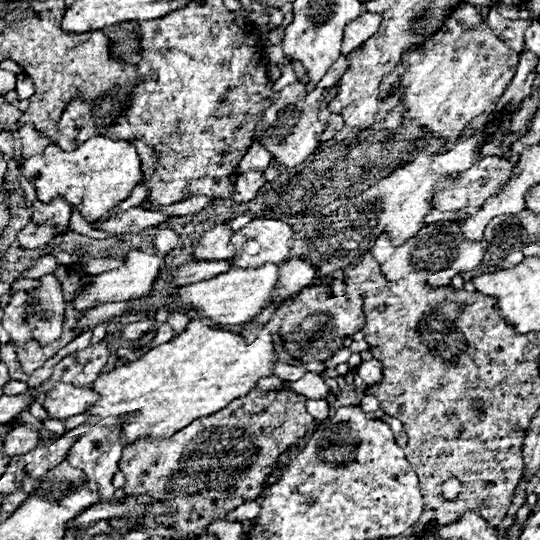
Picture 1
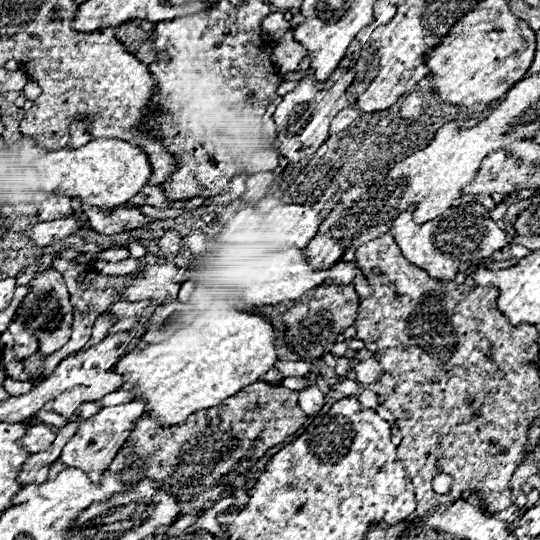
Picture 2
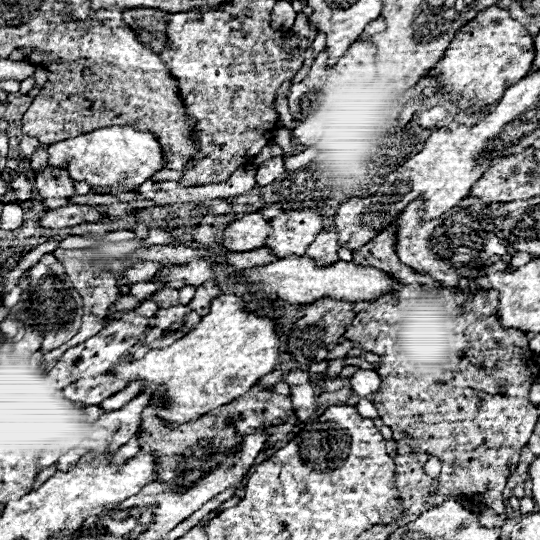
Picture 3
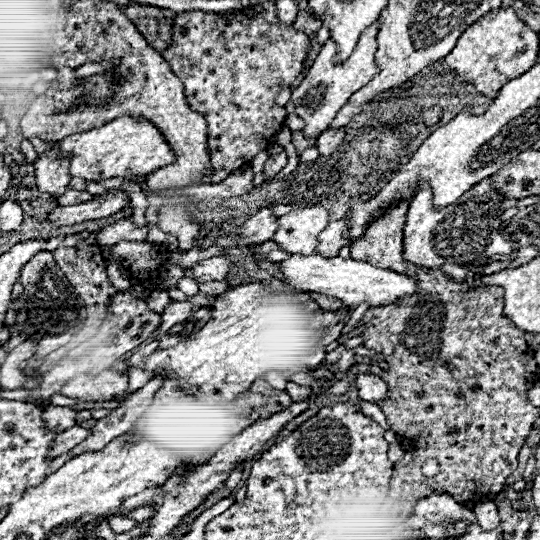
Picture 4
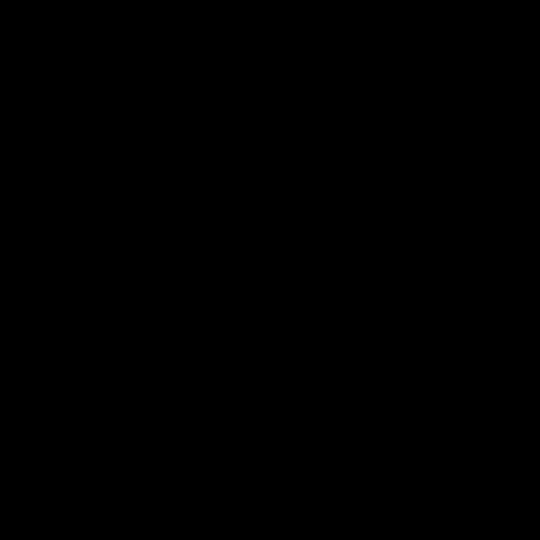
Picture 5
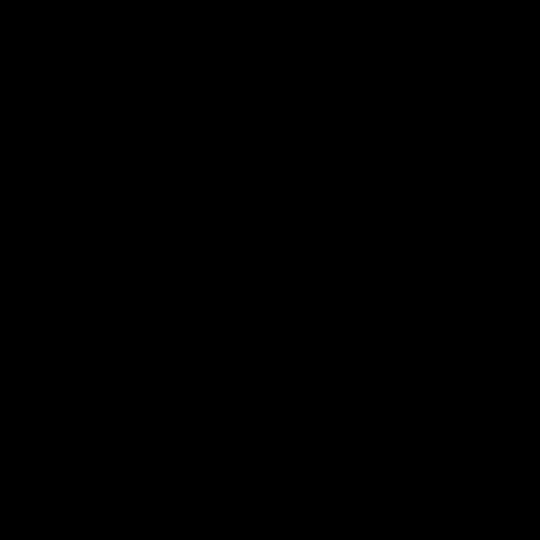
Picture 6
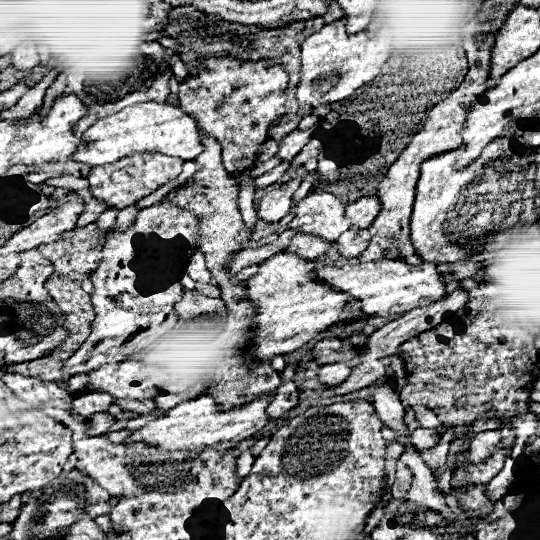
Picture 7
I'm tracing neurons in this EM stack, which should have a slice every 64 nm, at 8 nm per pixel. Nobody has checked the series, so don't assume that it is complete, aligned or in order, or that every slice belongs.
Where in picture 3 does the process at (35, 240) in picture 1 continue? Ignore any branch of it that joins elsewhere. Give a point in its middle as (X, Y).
(71, 215)

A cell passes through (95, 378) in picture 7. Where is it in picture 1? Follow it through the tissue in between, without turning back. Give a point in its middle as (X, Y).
(65, 400)

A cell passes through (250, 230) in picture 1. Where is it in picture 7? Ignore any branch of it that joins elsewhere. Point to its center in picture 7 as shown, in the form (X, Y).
(322, 216)

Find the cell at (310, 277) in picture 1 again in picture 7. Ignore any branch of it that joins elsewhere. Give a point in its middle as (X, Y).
(361, 214)

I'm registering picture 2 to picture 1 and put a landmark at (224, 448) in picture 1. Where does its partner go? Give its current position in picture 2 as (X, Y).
(218, 444)

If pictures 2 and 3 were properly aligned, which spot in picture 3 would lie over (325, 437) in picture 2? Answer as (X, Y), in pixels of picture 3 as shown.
(319, 446)

